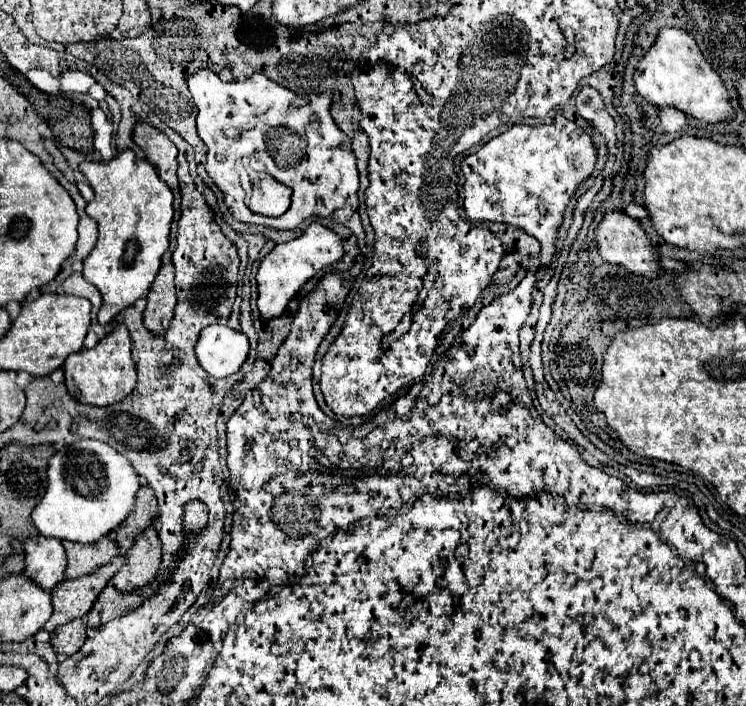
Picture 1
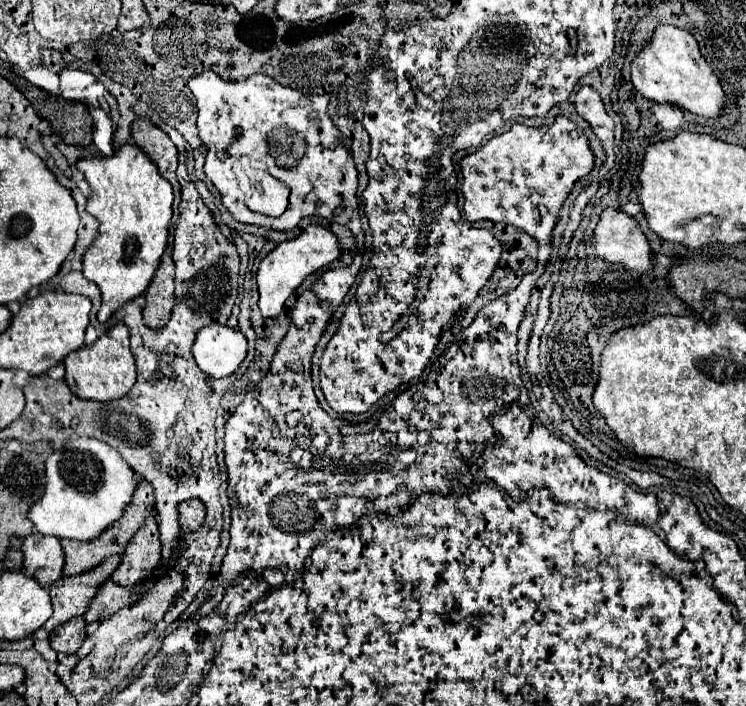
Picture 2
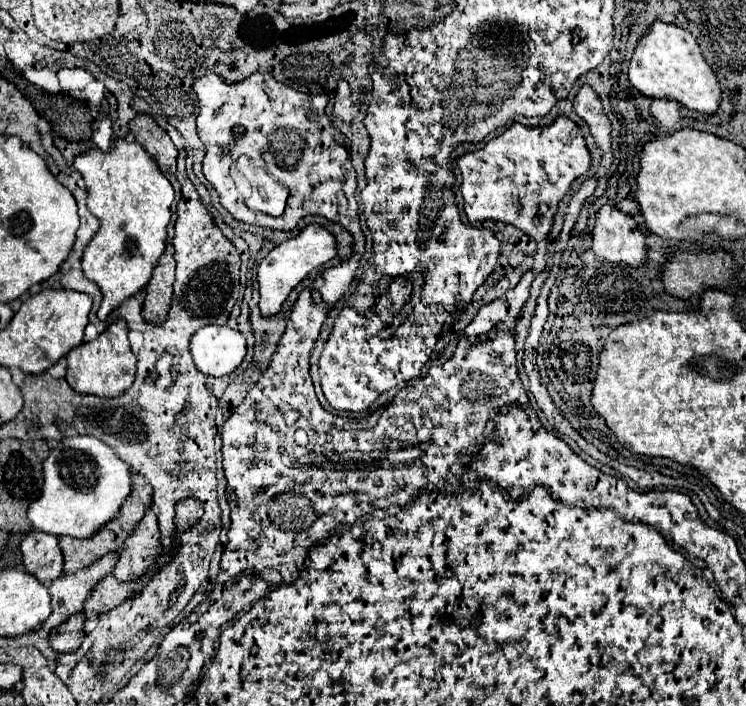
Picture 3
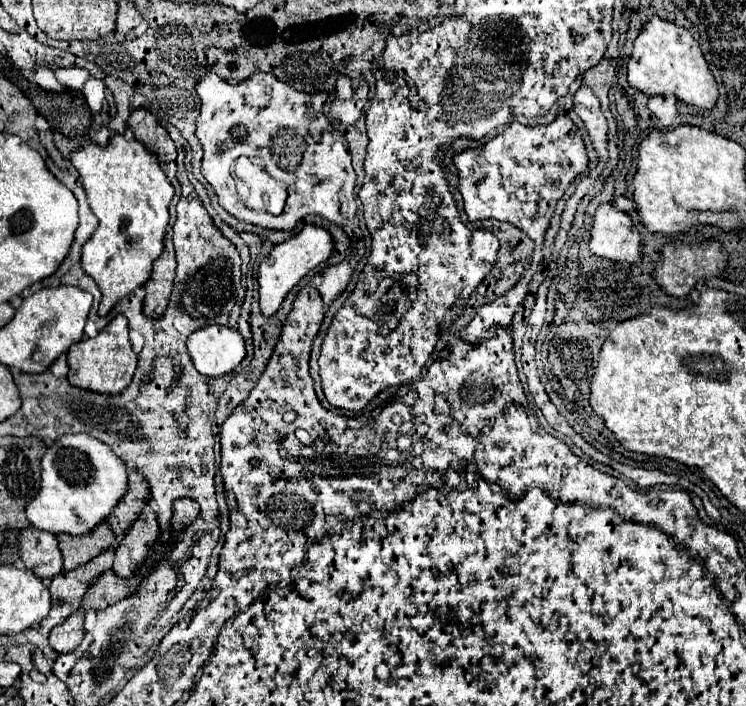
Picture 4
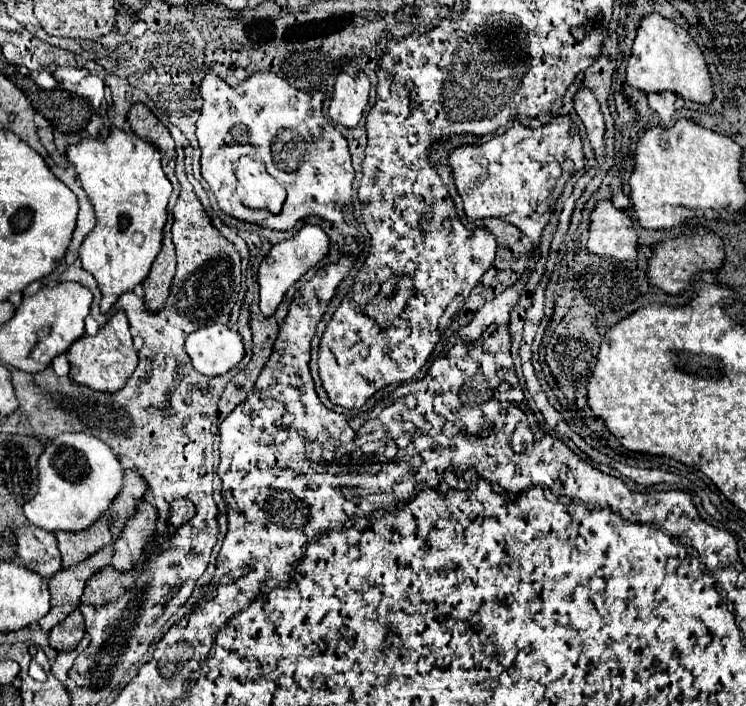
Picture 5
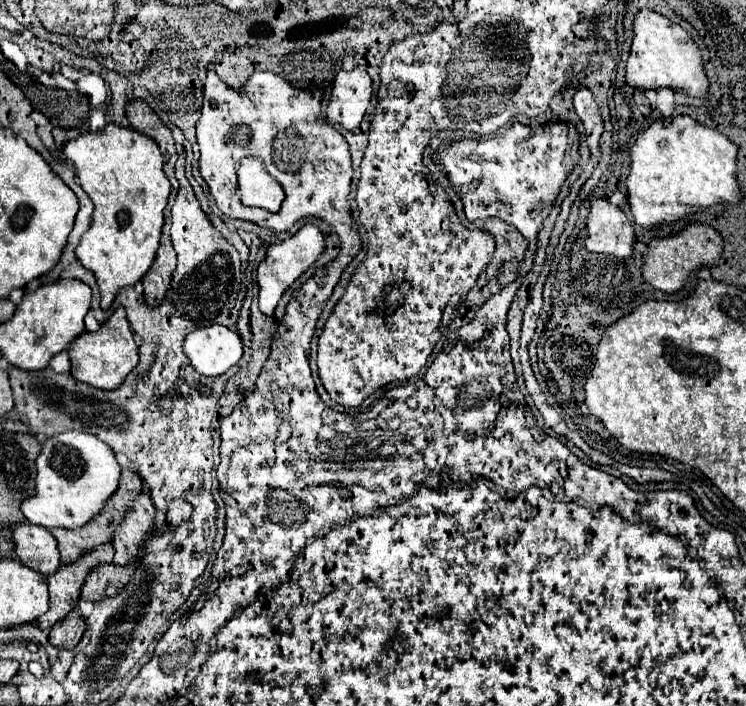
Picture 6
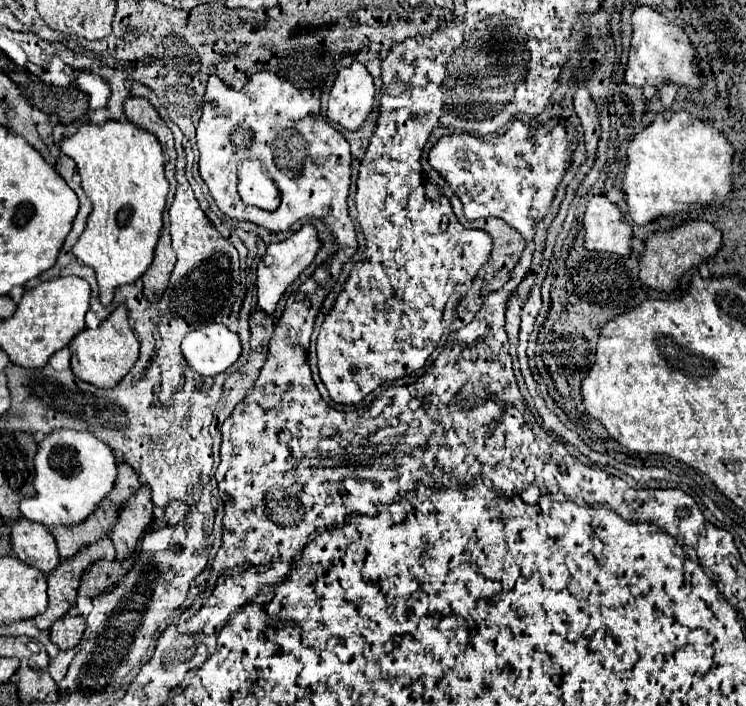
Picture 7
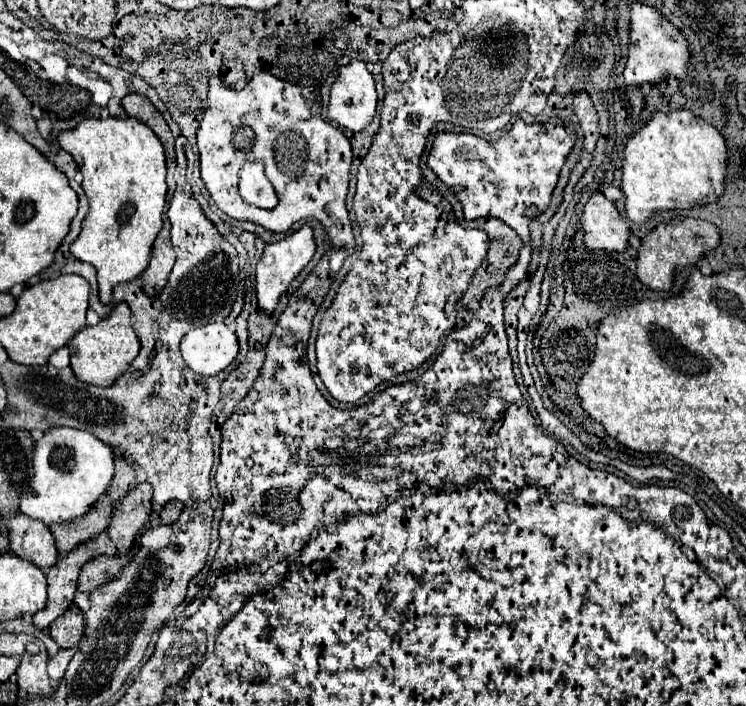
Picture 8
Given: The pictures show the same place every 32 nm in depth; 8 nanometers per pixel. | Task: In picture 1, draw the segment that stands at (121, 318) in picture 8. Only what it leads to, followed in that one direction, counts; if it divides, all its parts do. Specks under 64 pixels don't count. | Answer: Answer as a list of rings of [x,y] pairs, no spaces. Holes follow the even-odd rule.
[[[118,324],[108,336],[98,340],[98,344],[92,350],[82,348],[80,352],[70,354],[64,362],[64,374],[64,384],[68,386],[68,392],[84,404],[108,406],[118,400],[124,400],[136,384],[136,366],[130,354],[128,328],[124,324]]]

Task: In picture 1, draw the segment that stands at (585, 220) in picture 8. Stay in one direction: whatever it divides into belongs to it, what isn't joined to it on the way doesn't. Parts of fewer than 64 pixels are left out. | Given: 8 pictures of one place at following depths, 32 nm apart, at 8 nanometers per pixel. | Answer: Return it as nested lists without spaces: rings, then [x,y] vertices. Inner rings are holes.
[[[606,212],[602,222],[596,228],[596,248],[598,254],[612,264],[620,264],[626,270],[634,272],[634,274],[642,274],[642,276],[656,276],[660,266],[658,266],[658,254],[654,252],[650,238],[646,236],[646,232],[642,230],[640,222],[626,216],[624,212]]]

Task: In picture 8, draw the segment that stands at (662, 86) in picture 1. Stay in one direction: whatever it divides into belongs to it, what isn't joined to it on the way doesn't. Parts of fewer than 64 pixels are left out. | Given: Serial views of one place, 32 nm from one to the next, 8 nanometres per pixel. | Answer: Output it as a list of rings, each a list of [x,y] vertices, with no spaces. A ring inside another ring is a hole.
[[[632,2],[632,16],[630,16],[630,44],[628,44],[628,62],[624,68],[624,80],[626,84],[634,84],[640,86],[644,82],[648,84],[658,84],[662,80],[666,80],[668,76],[676,76],[678,80],[688,80],[688,44],[684,34],[672,26],[662,14],[658,14],[652,6],[644,4],[644,2]]]

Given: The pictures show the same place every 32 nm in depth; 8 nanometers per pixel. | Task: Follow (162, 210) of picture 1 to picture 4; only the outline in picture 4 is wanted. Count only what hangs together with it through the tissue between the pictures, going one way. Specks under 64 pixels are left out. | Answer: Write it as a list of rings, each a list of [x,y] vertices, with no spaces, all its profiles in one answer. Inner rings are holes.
[[[112,134],[106,146],[86,142],[70,152],[70,162],[80,174],[88,204],[98,216],[98,228],[82,248],[82,268],[96,280],[102,292],[100,316],[126,294],[142,286],[152,272],[152,262],[164,246],[164,228],[168,224],[168,204],[174,188],[160,168],[154,152],[148,152],[136,138]]]

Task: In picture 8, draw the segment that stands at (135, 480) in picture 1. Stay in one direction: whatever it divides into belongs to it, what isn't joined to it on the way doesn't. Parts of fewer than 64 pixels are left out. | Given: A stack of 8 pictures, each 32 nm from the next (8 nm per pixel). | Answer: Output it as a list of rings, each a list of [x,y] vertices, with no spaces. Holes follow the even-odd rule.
[[[56,426],[44,432],[44,436],[34,442],[34,458],[32,458],[32,470],[34,476],[30,480],[28,492],[20,496],[20,512],[24,512],[30,518],[38,518],[44,524],[52,522],[68,522],[78,516],[82,516],[98,498],[102,492],[106,492],[112,476],[114,476],[114,452],[108,444],[98,440],[94,434],[78,428],[68,426]]]

